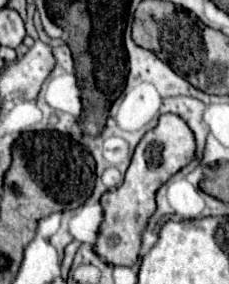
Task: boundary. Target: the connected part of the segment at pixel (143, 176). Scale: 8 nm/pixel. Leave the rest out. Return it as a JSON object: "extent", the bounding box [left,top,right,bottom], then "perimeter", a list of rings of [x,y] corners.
{"extent":[95,115,195,265],"perimeter":[[[161,115],[155,129],[145,133],[139,141],[131,165],[125,173],[125,181],[121,187],[103,193],[101,205],[105,211],[105,219],[95,243],[97,255],[113,265],[135,265],[139,261],[141,235],[147,227],[149,217],[155,213],[157,203],[155,195],[163,183],[169,181],[177,171],[189,165],[195,159],[195,135],[189,125],[179,115]]]}

